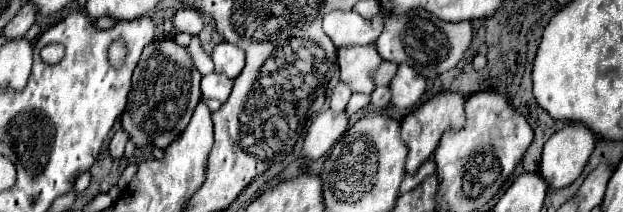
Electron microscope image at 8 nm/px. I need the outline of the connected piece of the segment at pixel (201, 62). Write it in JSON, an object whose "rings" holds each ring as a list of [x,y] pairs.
{"rings":[[[193,36],[193,38],[191,38],[191,44],[187,46],[187,50],[189,50],[189,54],[191,54],[191,58],[193,58],[193,62],[195,62],[197,70],[201,72],[201,76],[207,76],[207,74],[211,74],[211,72],[213,72],[211,56],[209,56],[207,52],[203,52],[203,48],[201,48],[201,44],[199,44],[199,38],[197,38],[197,36]]]}

